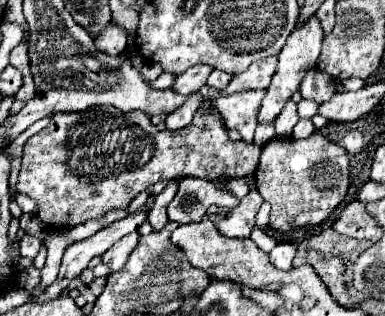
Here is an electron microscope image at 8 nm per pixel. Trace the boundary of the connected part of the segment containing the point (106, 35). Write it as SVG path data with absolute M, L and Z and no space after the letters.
M112 20L96 36L92 36L92 40L100 52L108 52L110 56L118 56L124 50L124 28Z

